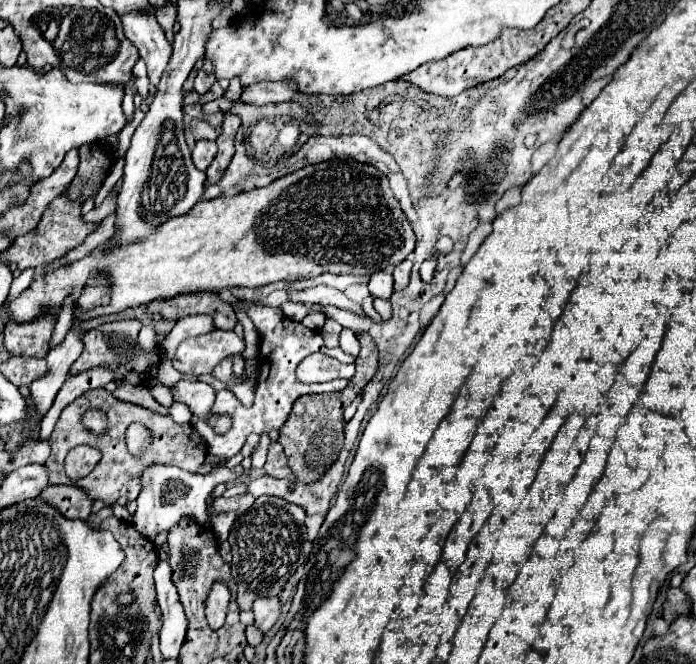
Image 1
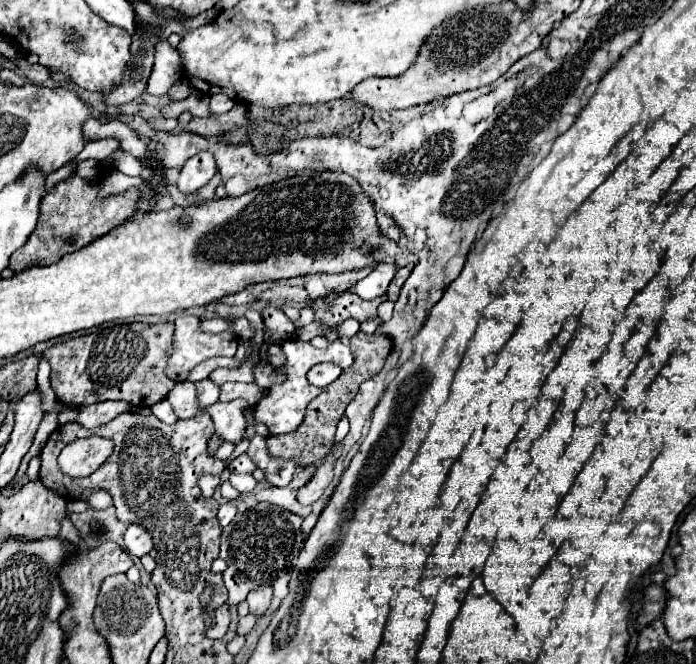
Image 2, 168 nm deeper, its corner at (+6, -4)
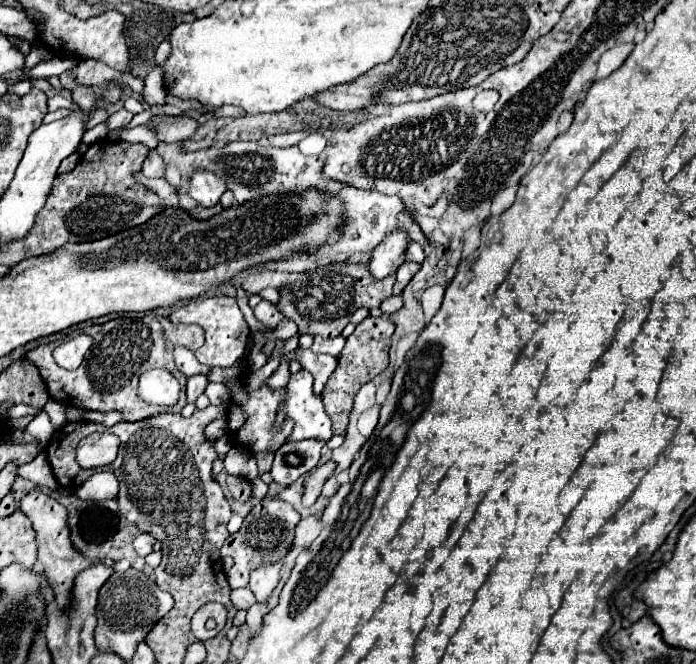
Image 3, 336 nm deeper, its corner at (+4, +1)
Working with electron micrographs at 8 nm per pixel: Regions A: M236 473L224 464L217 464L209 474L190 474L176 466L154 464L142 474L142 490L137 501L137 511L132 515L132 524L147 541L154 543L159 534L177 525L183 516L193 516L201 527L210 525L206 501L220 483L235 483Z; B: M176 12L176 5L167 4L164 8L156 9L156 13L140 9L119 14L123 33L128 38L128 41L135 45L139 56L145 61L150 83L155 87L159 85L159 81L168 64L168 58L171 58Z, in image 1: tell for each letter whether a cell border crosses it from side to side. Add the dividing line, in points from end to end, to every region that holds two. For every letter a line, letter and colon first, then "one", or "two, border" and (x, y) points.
A: one
B: two, border (154, 13), (154, 18), (161, 26), (163, 36), (171, 43)

